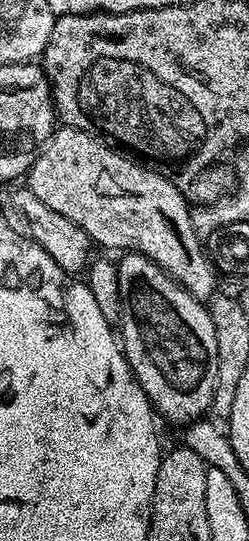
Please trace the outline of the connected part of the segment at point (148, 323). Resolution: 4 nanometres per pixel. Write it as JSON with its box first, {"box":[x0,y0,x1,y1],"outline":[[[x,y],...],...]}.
{"box":[116,251,219,426],"outline":[[[126,251],[122,260],[116,261],[117,277],[119,278],[119,294],[121,295],[121,323],[119,325],[119,343],[125,353],[127,362],[131,366],[133,376],[139,382],[139,386],[147,394],[149,403],[153,405],[158,417],[166,416],[173,424],[188,426],[195,420],[202,419],[212,409],[213,395],[216,390],[216,375],[219,371],[219,358],[216,357],[215,324],[209,313],[208,307],[202,301],[196,300],[183,285],[175,282],[161,267],[151,258],[147,258],[138,252]]]}

